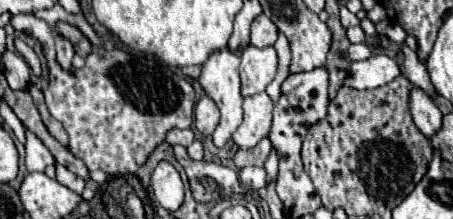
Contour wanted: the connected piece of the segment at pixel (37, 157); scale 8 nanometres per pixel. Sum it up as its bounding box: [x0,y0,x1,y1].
[24,129,54,173]

